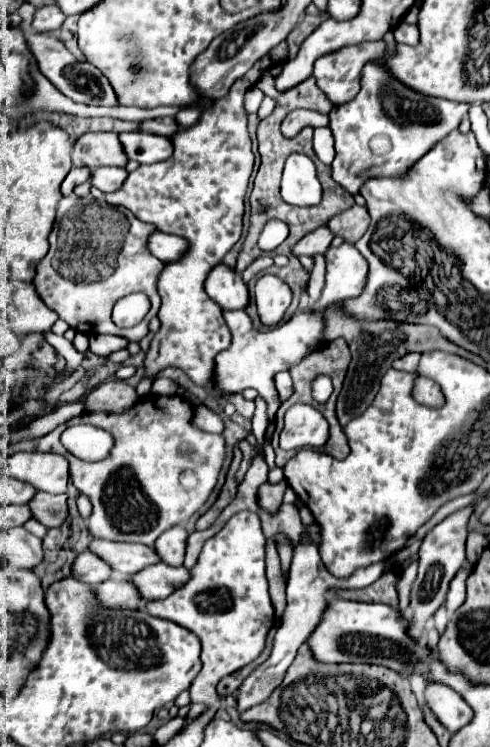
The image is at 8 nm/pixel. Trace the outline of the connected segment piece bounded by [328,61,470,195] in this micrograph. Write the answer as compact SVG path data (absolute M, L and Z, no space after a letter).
M374 61L364 65L360 85L360 91L352 101L336 105L328 115L336 147L332 177L352 195L358 193L362 183L370 177L404 175L430 145L458 127L470 107L466 103L422 95L400 83L384 63Z

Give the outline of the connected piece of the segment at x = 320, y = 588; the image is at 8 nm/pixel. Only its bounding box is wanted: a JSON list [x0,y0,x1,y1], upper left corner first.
[236,543,390,711]

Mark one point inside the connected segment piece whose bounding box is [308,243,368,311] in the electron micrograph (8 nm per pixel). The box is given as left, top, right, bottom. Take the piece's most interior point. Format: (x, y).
(346, 270)

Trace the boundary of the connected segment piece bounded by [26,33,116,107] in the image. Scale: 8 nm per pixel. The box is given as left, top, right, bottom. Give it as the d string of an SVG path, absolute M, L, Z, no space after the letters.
M26 33L26 43L34 55L34 59L38 61L40 71L50 79L50 83L64 93L66 97L70 97L74 103L86 103L86 105L116 105L116 95L114 89L110 85L110 81L102 75L100 69L96 69L90 63L78 63L74 59L74 55L64 47L62 41L58 41L56 37L48 35L48 33Z

